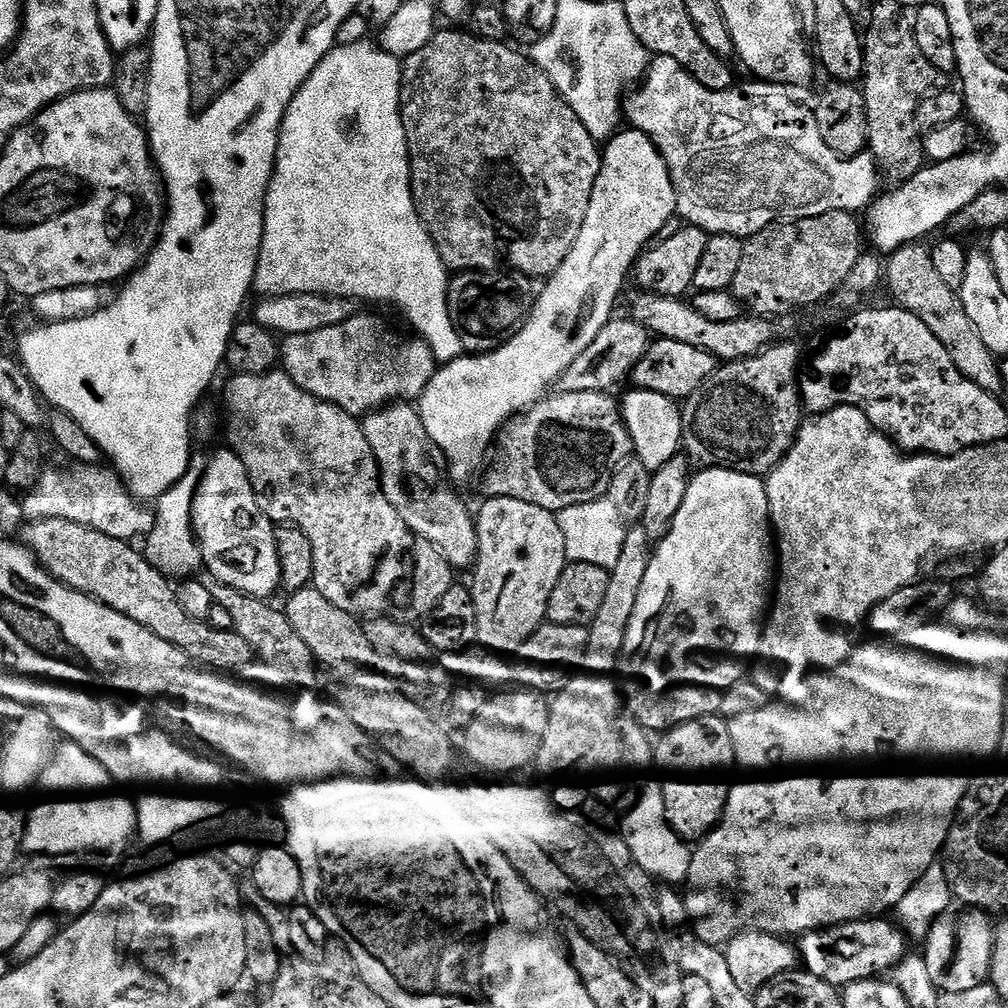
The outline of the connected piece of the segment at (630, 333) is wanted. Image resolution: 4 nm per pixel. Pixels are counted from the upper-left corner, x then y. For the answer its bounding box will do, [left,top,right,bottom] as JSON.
[559,320,649,393]

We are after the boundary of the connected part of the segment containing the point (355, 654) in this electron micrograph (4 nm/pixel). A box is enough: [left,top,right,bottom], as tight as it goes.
[286,586,376,668]

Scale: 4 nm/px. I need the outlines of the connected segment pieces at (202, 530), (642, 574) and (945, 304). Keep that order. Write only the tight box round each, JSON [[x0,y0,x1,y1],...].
[[192,450,280,597],[583,526,653,672],[886,243,1002,393]]

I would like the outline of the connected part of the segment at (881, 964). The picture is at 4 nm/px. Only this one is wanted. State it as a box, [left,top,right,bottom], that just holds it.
[798,918,910,990]

